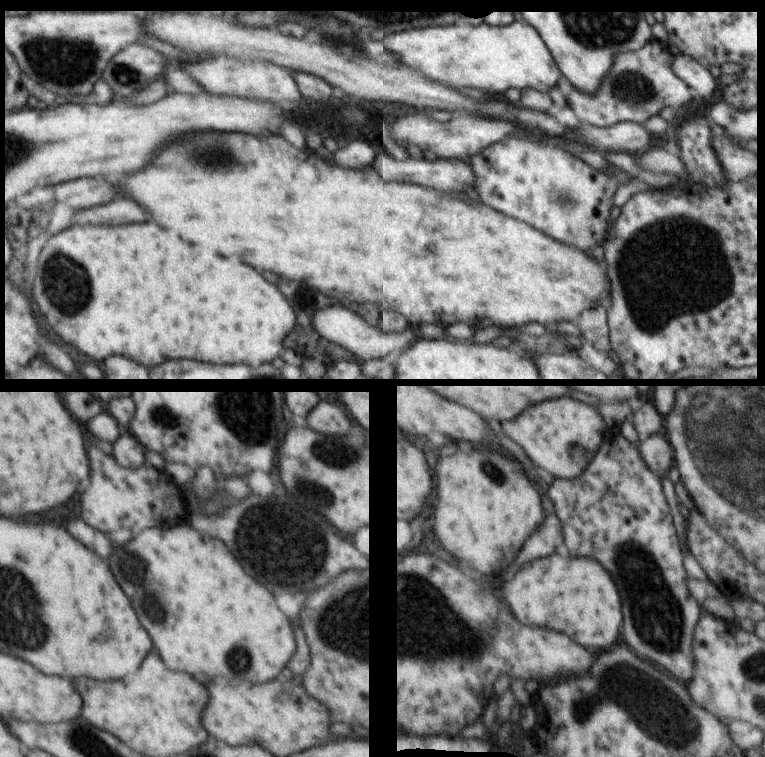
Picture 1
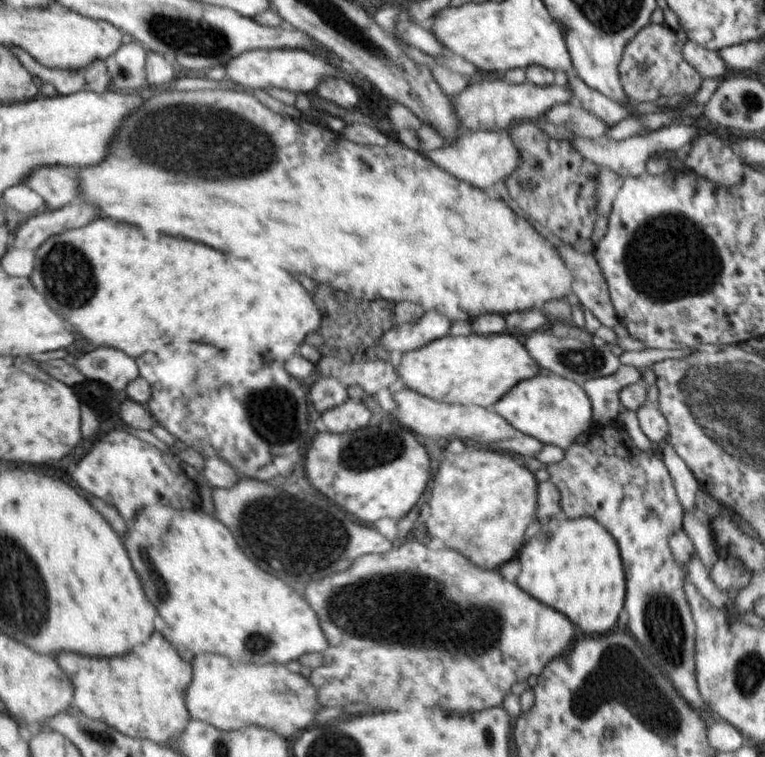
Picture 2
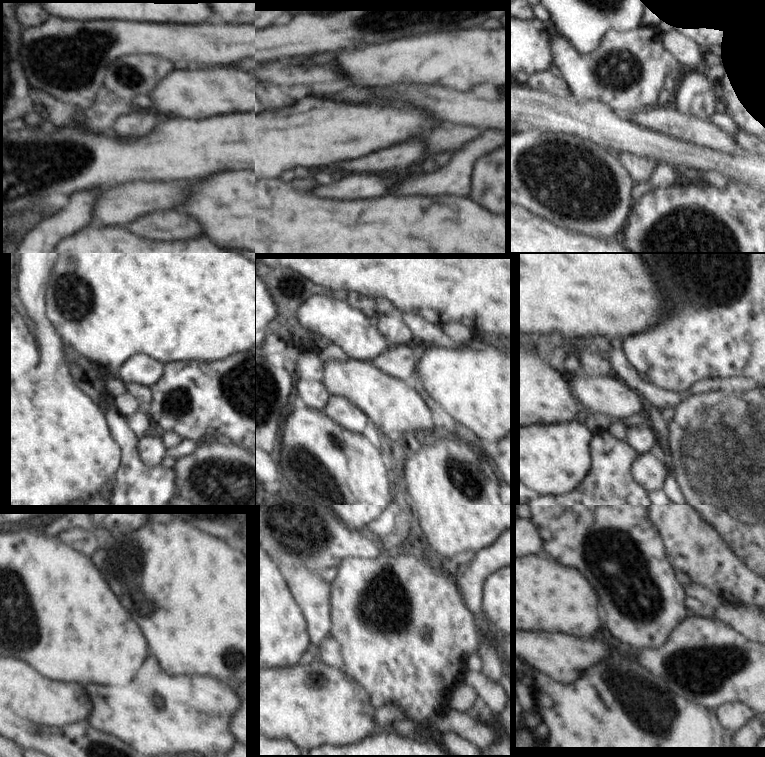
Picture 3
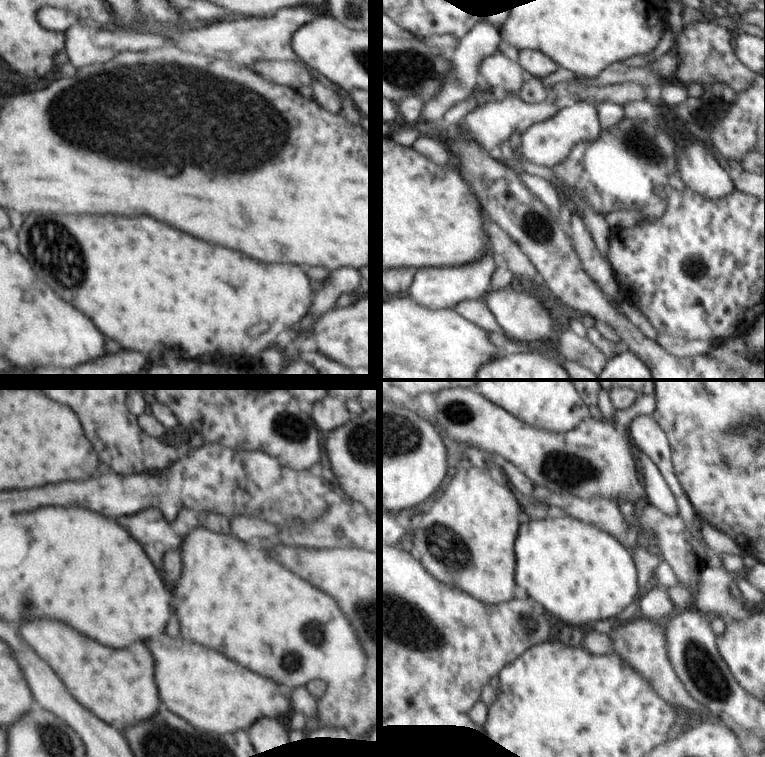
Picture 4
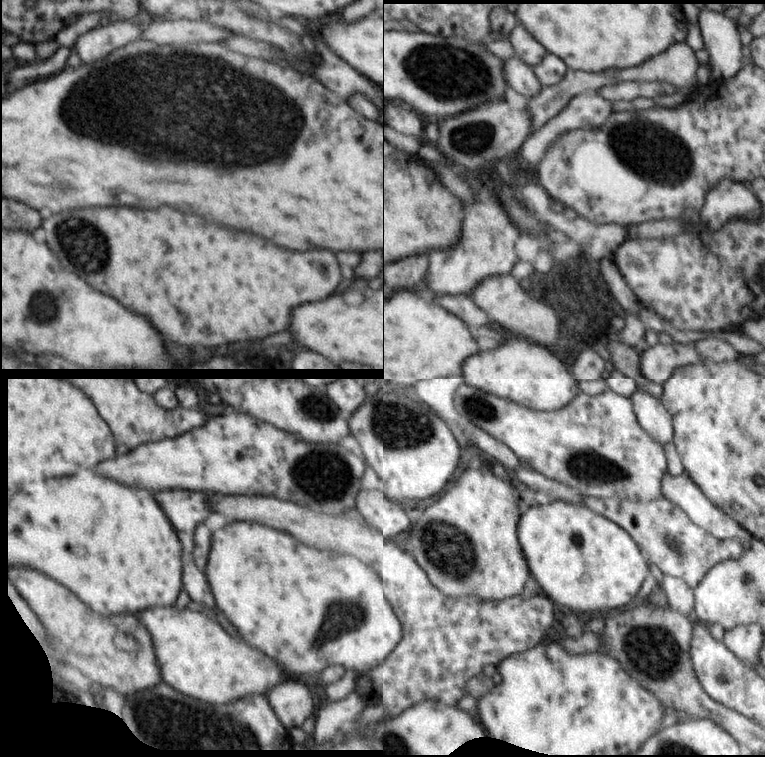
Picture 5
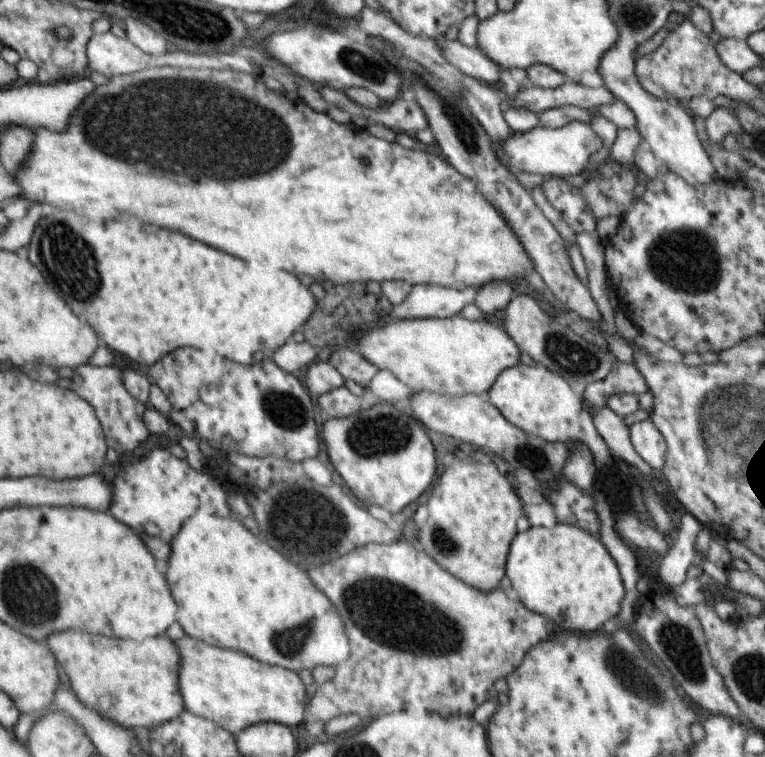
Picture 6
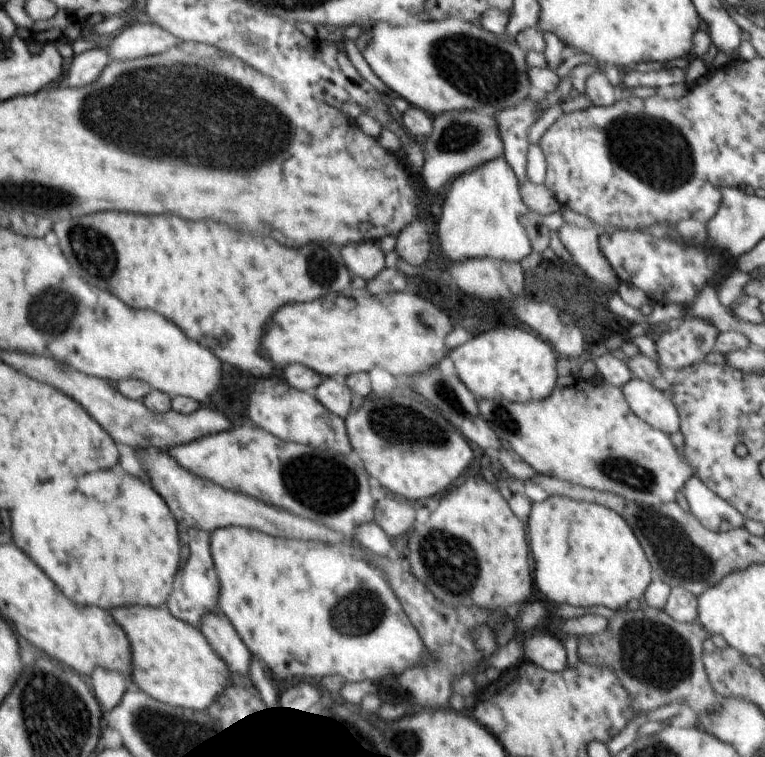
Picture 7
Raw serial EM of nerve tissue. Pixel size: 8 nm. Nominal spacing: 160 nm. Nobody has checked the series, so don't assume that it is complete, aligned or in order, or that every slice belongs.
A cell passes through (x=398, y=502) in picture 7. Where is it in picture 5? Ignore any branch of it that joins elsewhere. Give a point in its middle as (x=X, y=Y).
(x=382, y=510)

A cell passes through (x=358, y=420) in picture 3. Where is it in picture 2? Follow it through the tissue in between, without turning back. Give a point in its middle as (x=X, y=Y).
(x=350, y=417)

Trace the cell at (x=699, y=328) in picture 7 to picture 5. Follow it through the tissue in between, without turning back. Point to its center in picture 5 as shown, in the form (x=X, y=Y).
(x=657, y=363)

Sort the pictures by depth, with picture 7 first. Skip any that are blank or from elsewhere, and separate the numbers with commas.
7, 5, 4, 6, 2, 1, 3

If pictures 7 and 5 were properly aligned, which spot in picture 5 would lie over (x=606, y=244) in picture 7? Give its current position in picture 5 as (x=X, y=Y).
(x=607, y=247)

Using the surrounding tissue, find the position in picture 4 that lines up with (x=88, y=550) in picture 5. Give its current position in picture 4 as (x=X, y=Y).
(x=74, y=569)

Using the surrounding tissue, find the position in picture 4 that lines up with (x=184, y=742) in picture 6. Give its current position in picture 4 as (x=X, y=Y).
(x=177, y=753)

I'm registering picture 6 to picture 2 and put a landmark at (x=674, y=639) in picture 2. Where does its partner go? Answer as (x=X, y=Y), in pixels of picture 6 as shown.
(x=671, y=638)

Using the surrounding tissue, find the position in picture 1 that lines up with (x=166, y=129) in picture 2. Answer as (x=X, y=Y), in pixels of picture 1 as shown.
(x=163, y=132)

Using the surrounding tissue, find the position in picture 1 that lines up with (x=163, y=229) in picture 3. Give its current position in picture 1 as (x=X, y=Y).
(x=162, y=222)

